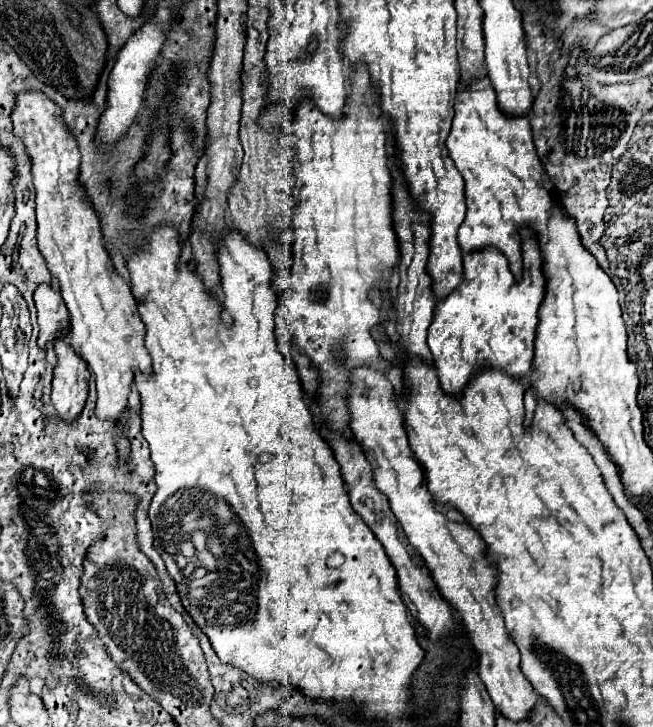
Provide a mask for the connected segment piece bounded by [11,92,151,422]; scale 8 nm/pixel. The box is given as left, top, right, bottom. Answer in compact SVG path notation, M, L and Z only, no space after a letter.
M21 92L11 112L15 134L23 140L33 160L33 184L37 192L37 244L57 278L61 296L69 308L71 346L87 360L97 378L97 416L123 422L129 386L135 368L149 374L151 356L145 348L145 324L137 314L137 302L129 284L115 270L105 248L97 212L87 202L79 182L81 154L77 140L61 118L61 108L43 92Z

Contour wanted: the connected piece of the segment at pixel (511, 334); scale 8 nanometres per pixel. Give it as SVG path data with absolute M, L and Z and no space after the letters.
M521 228L523 278L517 282L509 260L497 248L481 248L463 254L461 284L435 306L427 346L433 354L439 384L445 392L459 396L473 370L491 366L517 378L525 376L533 362L533 342L539 324L539 306L545 298L545 274L541 248L531 228Z

